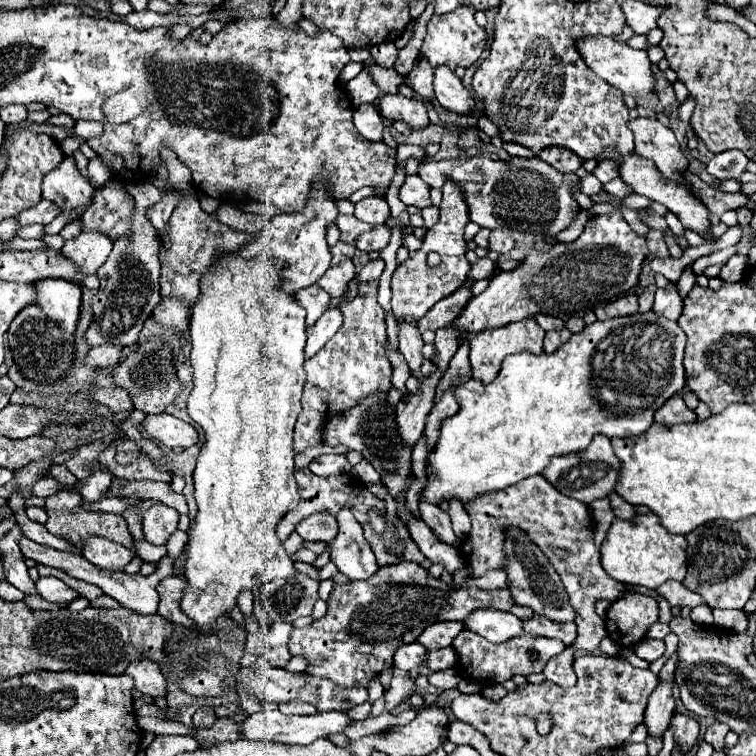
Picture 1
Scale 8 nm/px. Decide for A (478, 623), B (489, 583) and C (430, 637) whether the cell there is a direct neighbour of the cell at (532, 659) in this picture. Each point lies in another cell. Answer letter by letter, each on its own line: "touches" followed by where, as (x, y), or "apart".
A: touches (489, 640)
B: apart
C: touches (456, 636)

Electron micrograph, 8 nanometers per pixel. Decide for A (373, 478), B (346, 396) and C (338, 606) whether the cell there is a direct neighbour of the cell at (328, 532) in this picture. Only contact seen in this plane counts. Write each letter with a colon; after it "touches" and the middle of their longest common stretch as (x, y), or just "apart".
A: apart
B: apart
C: apart

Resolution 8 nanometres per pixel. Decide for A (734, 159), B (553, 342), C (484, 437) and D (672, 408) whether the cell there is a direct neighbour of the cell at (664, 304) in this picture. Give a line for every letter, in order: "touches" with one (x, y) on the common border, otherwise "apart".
A: apart
B: apart
C: touches (663, 317)
D: apart

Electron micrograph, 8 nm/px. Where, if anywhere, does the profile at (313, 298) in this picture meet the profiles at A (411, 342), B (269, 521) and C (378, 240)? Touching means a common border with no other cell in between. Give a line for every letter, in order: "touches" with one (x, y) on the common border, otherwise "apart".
A: apart
B: touches (302, 308)
C: apart

